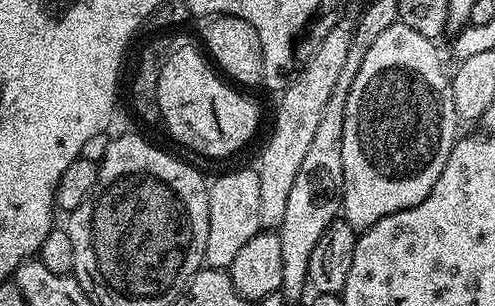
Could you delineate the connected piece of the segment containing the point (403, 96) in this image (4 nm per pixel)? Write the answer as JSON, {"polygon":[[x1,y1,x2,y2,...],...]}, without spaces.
{"polygon":[[397,22,393,26,389,26,389,30,377,34,377,42,373,42,373,46,369,46,369,51,365,53,365,62,361,62,361,70,357,70,357,78,353,78,353,86,349,90,345,102,345,126,341,138,341,166,345,174,341,216,356,230,373,226,373,222,377,222,389,214,409,210,413,206,417,206,417,202,425,202,429,190,433,190,437,178,441,178,441,170,445,170,445,162,455,150,457,139,455,127,460,127,461,121,453,106,453,94,448,73,443,73,443,64,439,61,439,52,435,47,437,47,436,41,425,38,425,34,417,34,417,30,409,30,409,26]]}

